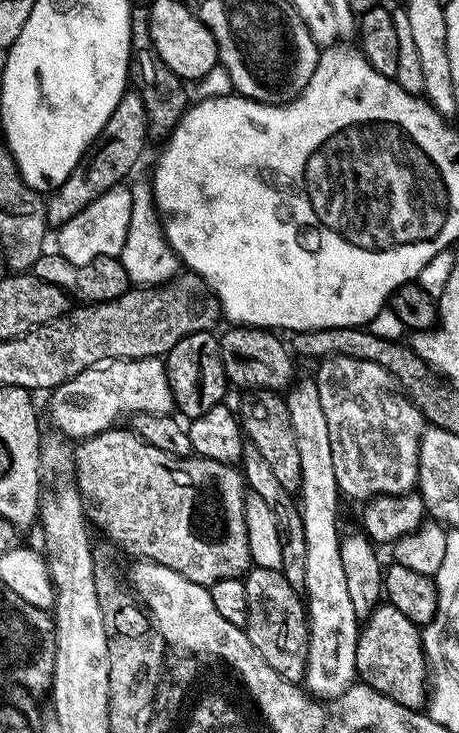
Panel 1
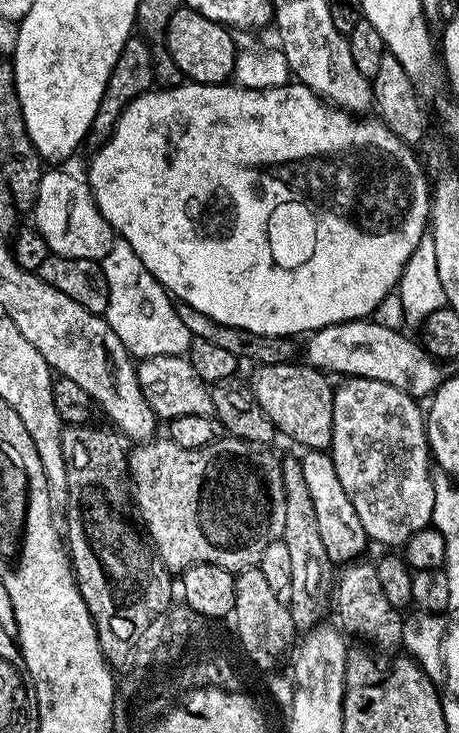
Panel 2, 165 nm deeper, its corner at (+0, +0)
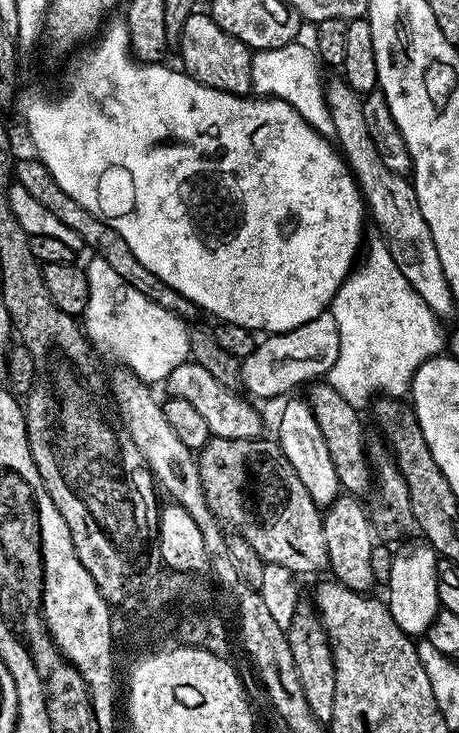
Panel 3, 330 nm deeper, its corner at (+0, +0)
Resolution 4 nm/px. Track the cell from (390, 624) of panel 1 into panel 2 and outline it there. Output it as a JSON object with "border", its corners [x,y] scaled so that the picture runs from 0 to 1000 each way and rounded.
{"border":[[[767,767],[747,776],[749,780],[739,782],[736,790],[728,797],[728,835],[749,844],[747,855],[760,864],[769,862],[776,868],[786,868],[804,880],[821,879],[839,892],[852,891],[852,884],[871,884],[880,877],[880,847],[882,842],[876,839],[874,831],[850,827],[850,820],[841,817],[841,809],[832,806],[832,794],[824,794],[824,778],[817,768],[784,769],[793,767]]]}

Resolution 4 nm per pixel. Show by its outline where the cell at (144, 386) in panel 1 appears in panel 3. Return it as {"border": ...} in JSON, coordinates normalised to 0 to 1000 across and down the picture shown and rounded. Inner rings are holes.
{"border":[[[425,494],[390,497],[364,516],[366,540],[405,543],[414,554],[425,554],[449,570],[449,581],[458,581],[462,595],[475,599],[569,599],[575,573],[556,557],[547,544],[534,543],[521,533],[479,524],[449,499],[431,499]],[[523,540],[525,542],[523,542]],[[532,544],[532,546],[529,546]],[[549,550],[549,551],[547,551]]]}

